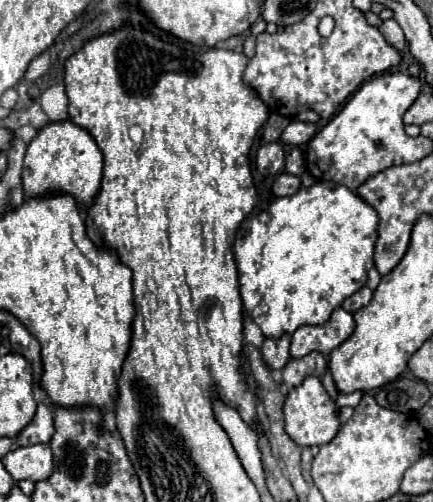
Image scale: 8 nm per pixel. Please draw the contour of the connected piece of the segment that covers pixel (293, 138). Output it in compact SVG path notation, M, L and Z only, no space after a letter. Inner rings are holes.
M291 122L283 134L281 134L281 142L291 144L291 146L305 146L315 134L315 124L311 122Z

